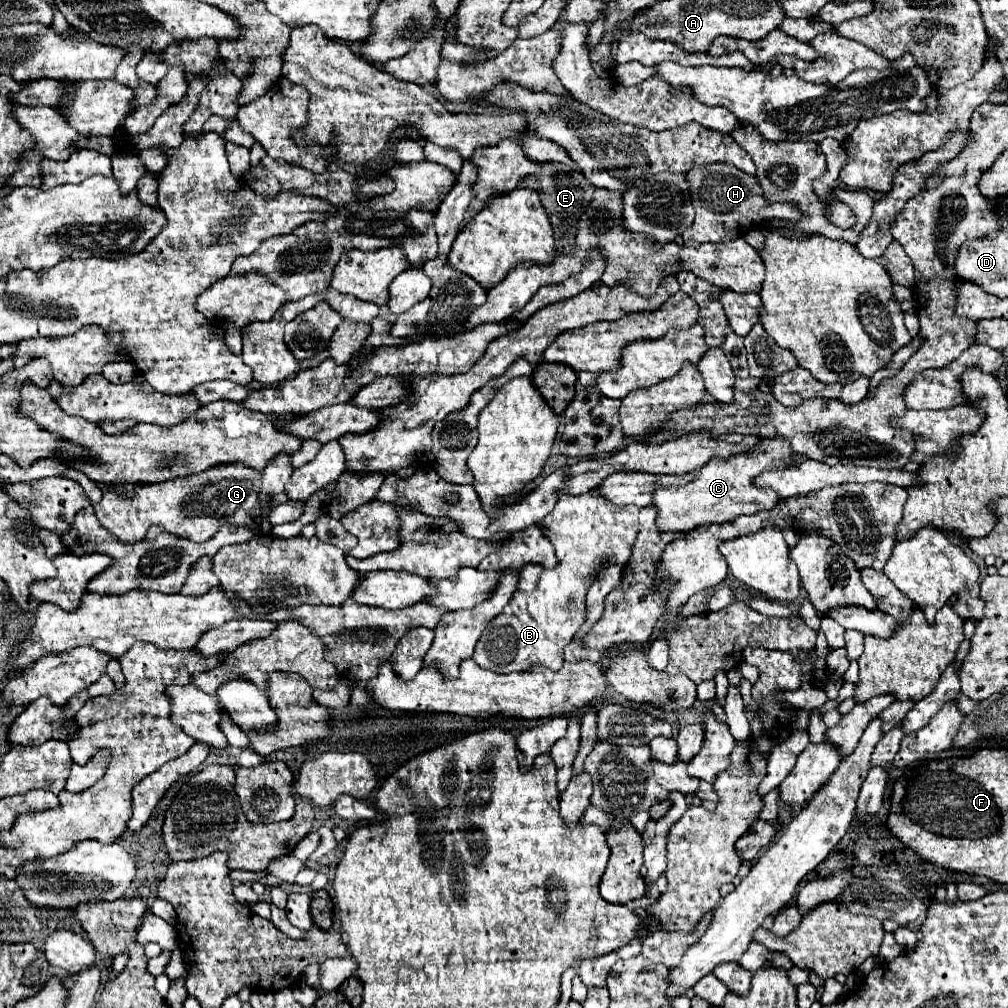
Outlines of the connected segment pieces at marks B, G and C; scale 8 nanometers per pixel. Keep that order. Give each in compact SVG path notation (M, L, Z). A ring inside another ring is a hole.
M588 491L584 495L560 495L554 511L540 523L540 529L544 535L548 535L550 543L556 549L556 557L560 563L554 569L544 569L536 565L528 565L520 571L518 579L518 591L512 595L508 607L488 623L484 629L476 651L472 655L472 661L478 663L482 669L490 669L496 673L512 673L512 671L528 671L532 665L548 667L552 671L560 669L564 663L564 647L568 641L574 639L576 631L584 623L586 607L584 607L584 595L592 581L598 577L598 571L606 569L612 563L626 565L632 553L632 543L636 541L636 535L640 531L638 525L638 507L636 505L614 505L608 503L598 491Z
M226 463L204 471L204 475L188 475L188 479L168 479L154 485L138 485L134 497L120 497L112 489L104 489L104 497L94 505L96 517L104 529L122 543L144 539L152 525L196 543L208 541L222 525L246 525L260 529L260 471L252 471L242 463Z
M760 437L760 447L756 447L756 451L748 451L748 455L732 455L732 459L710 459L708 465L700 469L696 481L682 487L662 487L654 493L654 505L658 507L656 523L660 531L690 531L698 525L726 523L738 515L754 515L762 509L776 507L782 497L772 489L758 489L754 479L764 471L796 465L796 455L798 453L794 453L790 443L784 443L784 439Z

